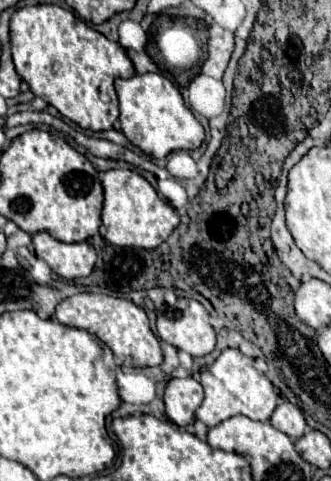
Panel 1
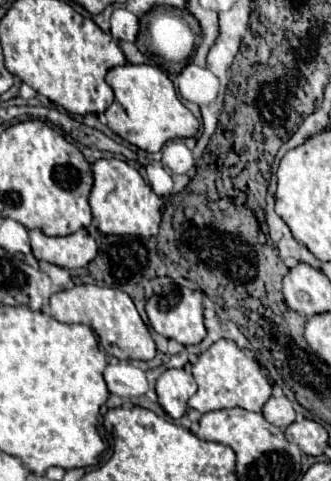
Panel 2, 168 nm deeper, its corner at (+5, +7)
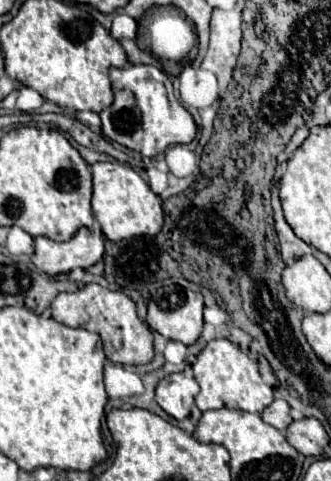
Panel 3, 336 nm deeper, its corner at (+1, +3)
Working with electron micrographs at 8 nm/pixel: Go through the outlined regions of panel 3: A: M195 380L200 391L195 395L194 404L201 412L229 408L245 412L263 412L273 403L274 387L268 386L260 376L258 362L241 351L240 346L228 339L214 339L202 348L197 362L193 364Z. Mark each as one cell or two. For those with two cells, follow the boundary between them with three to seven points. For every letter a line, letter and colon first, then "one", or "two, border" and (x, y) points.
A: one

